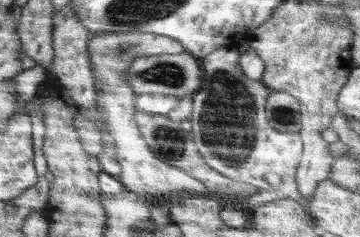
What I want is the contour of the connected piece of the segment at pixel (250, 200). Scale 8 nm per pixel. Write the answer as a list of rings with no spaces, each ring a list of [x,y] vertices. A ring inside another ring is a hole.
[[[221,46],[199,61],[203,78],[201,88],[191,96],[194,102],[189,118],[192,140],[208,166],[225,177],[254,185],[259,190],[256,194],[234,196],[233,202],[245,209],[248,206],[251,212],[264,203],[292,198],[306,208],[294,180],[302,142],[298,134],[280,132],[268,124],[265,104],[270,88],[262,80],[252,80],[244,75],[237,49]]]

